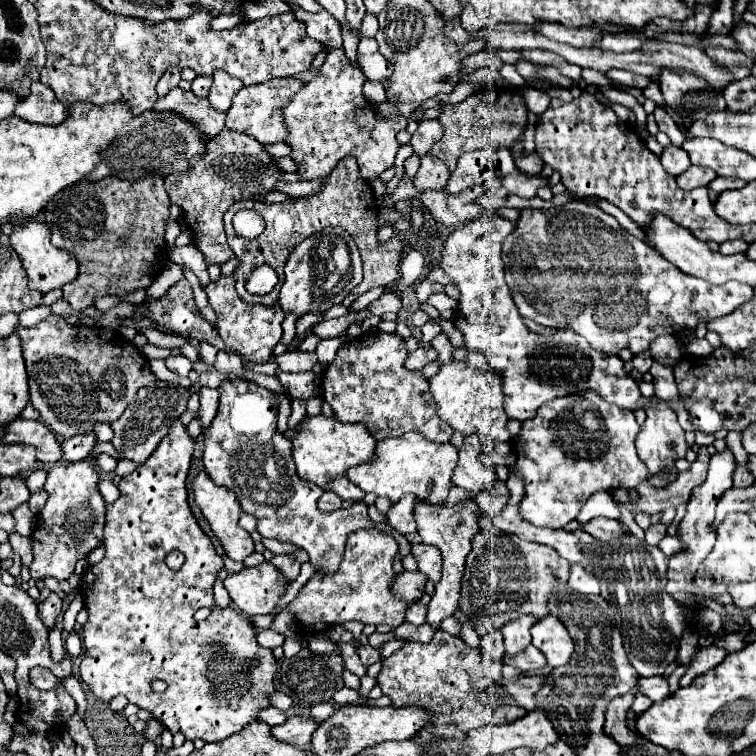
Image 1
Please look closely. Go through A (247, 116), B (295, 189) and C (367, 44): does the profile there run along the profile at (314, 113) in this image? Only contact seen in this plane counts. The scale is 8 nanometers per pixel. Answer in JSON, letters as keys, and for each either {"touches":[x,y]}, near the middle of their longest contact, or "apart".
{"A":{"touches":[282,110]},"B":{"touches":[313,180]},"C":{"touches":[362,71]}}

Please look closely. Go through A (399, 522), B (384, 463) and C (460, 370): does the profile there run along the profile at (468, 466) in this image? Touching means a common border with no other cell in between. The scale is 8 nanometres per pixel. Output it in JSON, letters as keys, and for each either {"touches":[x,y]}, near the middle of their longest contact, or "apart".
{"A":"apart","B":{"touches":[454,468]},"C":{"touches":[477,438]}}

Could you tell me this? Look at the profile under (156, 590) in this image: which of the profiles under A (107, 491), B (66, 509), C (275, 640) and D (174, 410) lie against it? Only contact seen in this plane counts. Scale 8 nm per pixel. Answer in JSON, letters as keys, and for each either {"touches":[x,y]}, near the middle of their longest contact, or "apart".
{"A":{"touches":[117,497]},"B":{"touches":[104,524]},"C":{"touches":[261,645]},"D":{"touches":[159,443]}}

